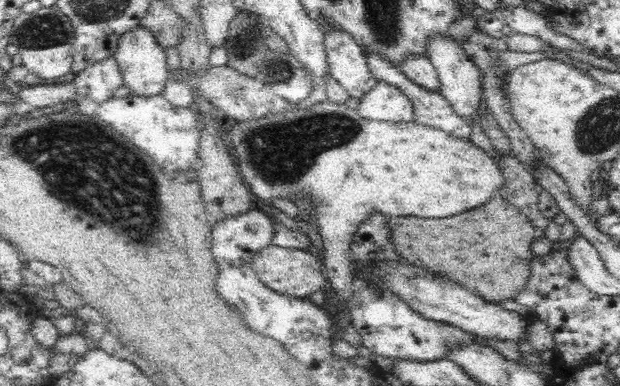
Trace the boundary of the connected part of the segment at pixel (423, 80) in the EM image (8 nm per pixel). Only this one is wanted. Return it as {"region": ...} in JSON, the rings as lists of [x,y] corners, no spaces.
{"region":[[[412,55],[408,59],[402,59],[399,67],[403,74],[416,85],[435,91],[440,89],[440,76],[436,66],[430,61],[428,56]]]}

